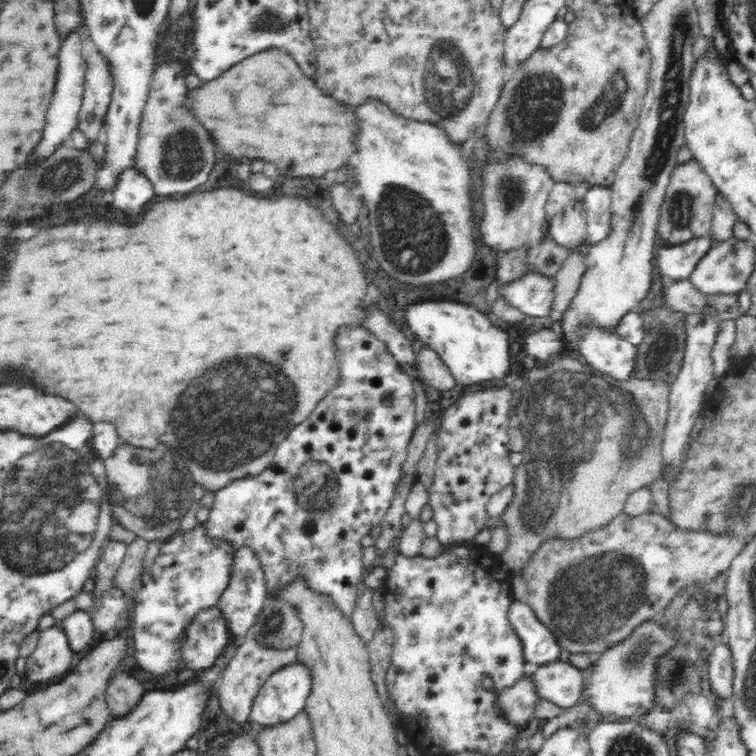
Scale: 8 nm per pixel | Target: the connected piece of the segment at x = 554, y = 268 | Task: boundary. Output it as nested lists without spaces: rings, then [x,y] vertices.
[[[548,236],[544,237],[544,242],[532,247],[526,256],[526,272],[538,273],[553,279],[560,270],[562,263],[568,258],[570,248],[563,246],[552,240]]]

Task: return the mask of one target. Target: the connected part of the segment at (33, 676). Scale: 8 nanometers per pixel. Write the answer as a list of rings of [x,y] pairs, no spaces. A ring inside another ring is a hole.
[[[57,623],[40,634],[35,651],[27,658],[25,676],[28,684],[38,680],[56,680],[57,676],[64,677],[72,672],[72,664],[76,664],[76,652],[69,645],[64,629]]]

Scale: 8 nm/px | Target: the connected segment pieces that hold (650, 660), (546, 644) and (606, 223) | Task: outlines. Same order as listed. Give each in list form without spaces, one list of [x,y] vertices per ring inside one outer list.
[[[646,622],[640,628],[636,628],[633,635],[613,647],[591,665],[591,673],[587,676],[584,701],[590,703],[596,711],[610,719],[622,718],[630,720],[652,709],[654,680],[654,662],[656,656],[662,656],[666,650],[670,650],[676,644],[674,634],[668,632],[668,628],[662,628],[654,622]]]
[[[514,598],[509,620],[522,640],[525,662],[545,665],[558,661],[559,642],[554,634],[537,618],[536,613],[524,601]]]
[[[592,186],[583,198],[586,212],[587,239],[594,246],[609,235],[612,227],[612,191],[609,187]]]

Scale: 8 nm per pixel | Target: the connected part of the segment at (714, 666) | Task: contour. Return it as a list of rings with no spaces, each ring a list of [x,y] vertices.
[[[715,645],[707,662],[709,682],[714,695],[722,699],[732,697],[734,667],[728,645]]]

